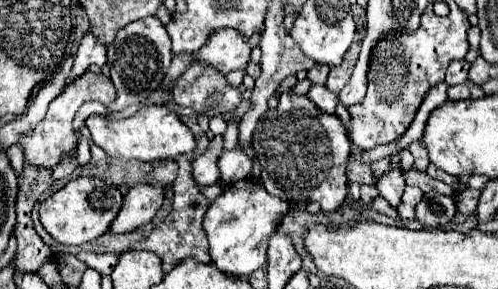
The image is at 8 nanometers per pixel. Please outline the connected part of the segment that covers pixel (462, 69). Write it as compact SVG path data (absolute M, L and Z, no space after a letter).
M466 60L460 62L452 62L452 66L448 66L448 74L446 74L446 84L448 86L456 86L456 84L464 84L468 80L468 68L470 64Z

